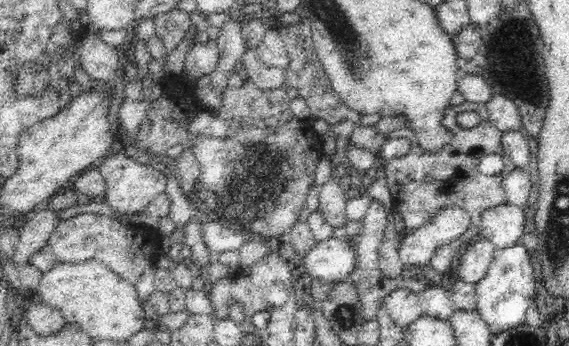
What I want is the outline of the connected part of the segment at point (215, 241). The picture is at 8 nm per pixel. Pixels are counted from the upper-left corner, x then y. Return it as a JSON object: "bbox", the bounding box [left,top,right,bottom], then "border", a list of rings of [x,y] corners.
{"bbox":[202,216,248,256],"border":[[[214,216],[208,222],[204,221],[202,223],[202,239],[215,256],[221,252],[238,251],[244,245],[244,240],[248,242],[248,239],[244,236],[234,234],[232,230],[224,228]]]}

